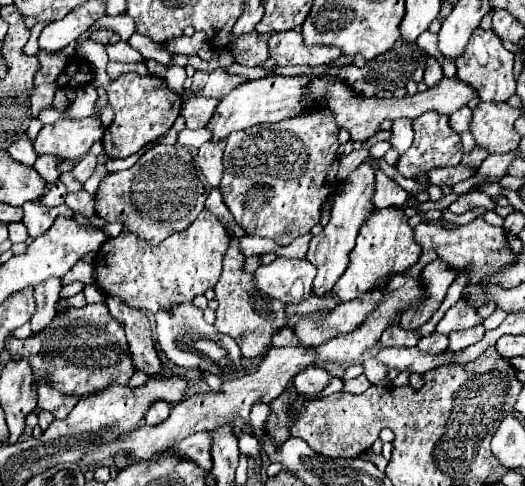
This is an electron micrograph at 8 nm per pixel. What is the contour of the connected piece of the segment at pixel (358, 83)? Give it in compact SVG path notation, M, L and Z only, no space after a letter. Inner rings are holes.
M398 41L398 45L394 45L392 49L388 49L386 53L382 53L382 57L374 57L374 61L366 61L364 67L356 67L356 65L346 65L342 69L330 69L326 75L344 79L350 83L352 89L356 89L358 93L370 97L380 89L388 89L394 91L398 87L406 87L408 81L420 81L422 73L424 73L424 57L422 57L422 49L418 45L406 45L402 41Z

